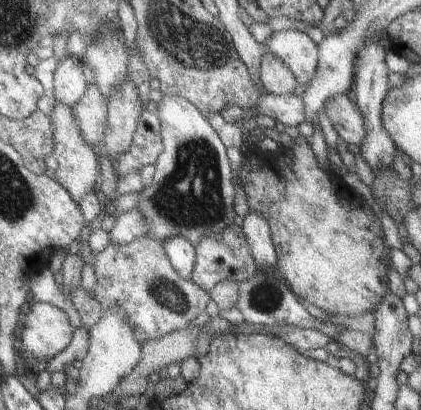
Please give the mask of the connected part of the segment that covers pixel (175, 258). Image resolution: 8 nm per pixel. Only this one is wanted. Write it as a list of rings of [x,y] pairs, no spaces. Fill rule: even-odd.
[[[180,236],[162,242],[169,266],[177,278],[188,279],[195,262],[195,248]]]

